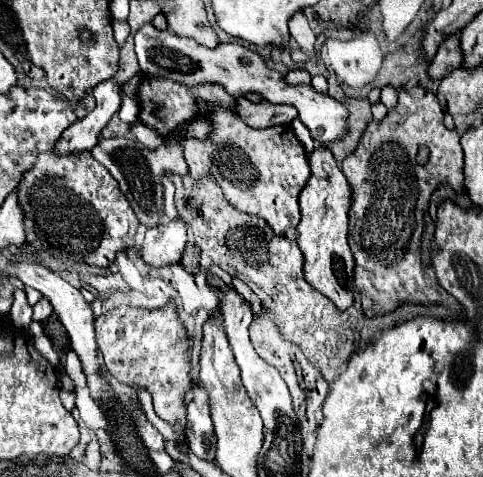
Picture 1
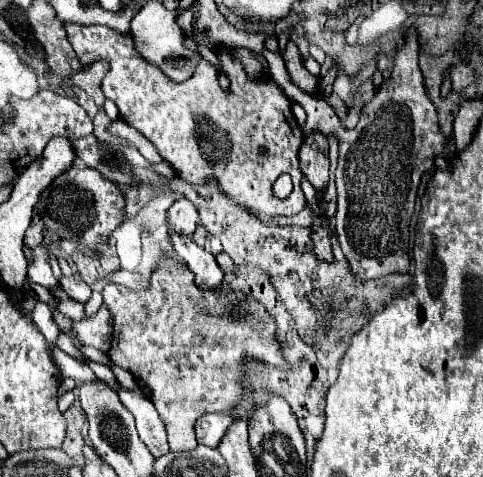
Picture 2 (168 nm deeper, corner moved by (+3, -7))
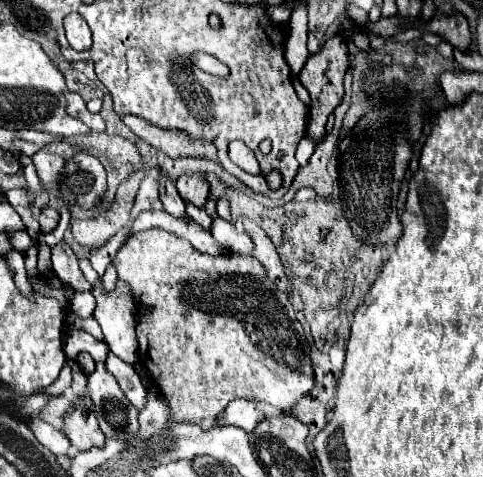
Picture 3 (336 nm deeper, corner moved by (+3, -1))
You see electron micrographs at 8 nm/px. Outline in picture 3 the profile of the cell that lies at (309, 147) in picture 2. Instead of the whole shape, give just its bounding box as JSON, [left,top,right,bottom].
[298,33,350,143]

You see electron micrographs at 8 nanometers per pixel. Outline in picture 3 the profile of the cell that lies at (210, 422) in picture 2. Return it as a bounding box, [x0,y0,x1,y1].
[218,399,268,433]

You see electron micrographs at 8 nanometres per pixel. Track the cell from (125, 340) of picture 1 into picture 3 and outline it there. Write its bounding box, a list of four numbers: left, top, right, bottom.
[114,229,314,429]

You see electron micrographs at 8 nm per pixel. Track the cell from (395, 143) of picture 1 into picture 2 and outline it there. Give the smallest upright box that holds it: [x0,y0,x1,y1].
[264,31,448,281]

